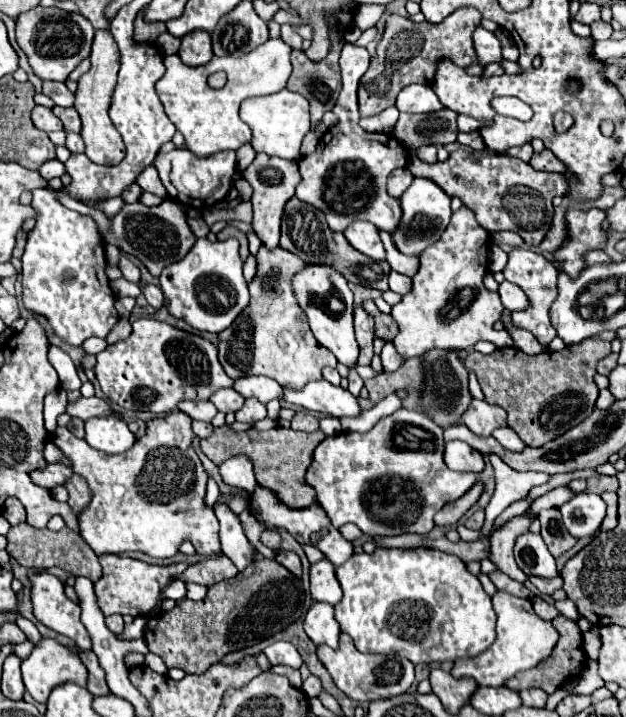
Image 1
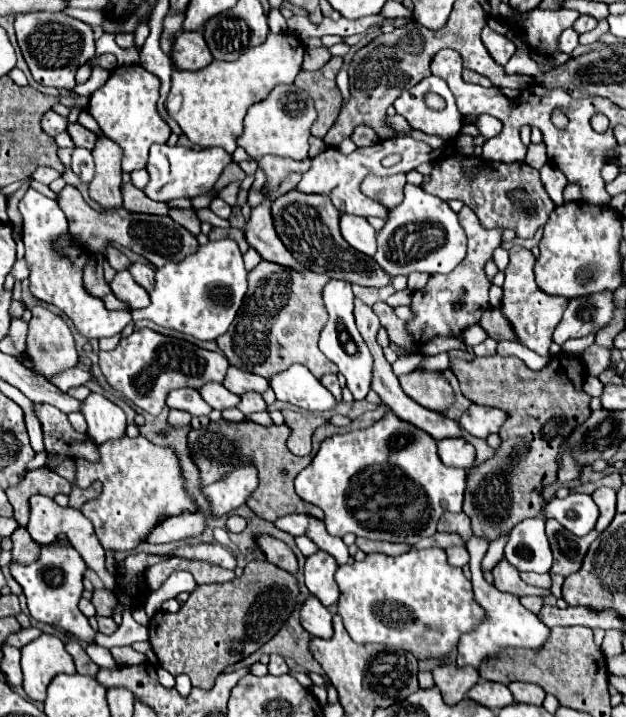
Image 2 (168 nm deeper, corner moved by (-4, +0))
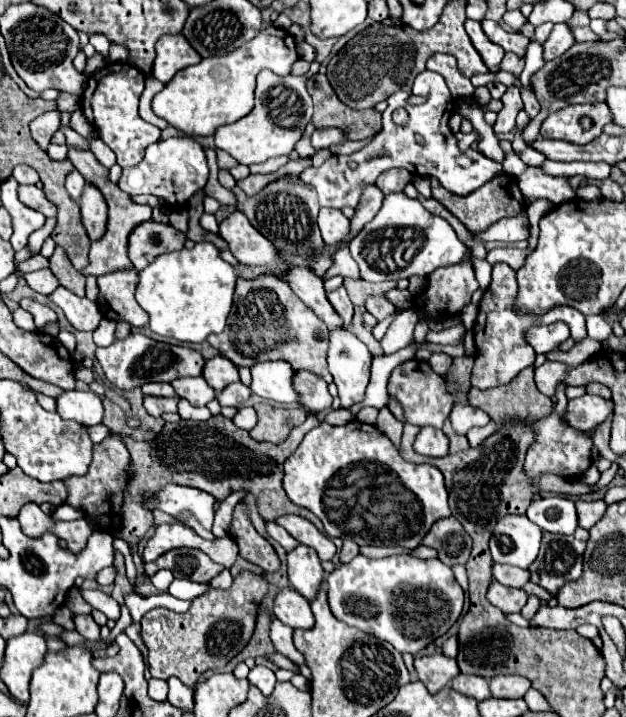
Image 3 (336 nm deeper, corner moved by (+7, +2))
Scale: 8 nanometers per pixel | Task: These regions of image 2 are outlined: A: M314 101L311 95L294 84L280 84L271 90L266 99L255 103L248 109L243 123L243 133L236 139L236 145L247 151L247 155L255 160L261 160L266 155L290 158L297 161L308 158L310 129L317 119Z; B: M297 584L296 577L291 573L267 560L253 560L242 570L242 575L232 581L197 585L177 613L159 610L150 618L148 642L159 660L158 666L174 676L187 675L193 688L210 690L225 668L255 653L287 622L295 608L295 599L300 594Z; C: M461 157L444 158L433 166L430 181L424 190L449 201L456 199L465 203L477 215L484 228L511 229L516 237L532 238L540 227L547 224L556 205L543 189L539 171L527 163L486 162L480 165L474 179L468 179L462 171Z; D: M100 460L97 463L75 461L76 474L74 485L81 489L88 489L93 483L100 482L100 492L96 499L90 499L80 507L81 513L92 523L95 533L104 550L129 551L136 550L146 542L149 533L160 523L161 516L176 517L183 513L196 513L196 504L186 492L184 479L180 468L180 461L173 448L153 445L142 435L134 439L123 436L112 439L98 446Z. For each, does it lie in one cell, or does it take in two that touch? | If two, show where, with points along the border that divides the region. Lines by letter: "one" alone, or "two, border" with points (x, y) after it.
A: one
B: one
C: one
D: one

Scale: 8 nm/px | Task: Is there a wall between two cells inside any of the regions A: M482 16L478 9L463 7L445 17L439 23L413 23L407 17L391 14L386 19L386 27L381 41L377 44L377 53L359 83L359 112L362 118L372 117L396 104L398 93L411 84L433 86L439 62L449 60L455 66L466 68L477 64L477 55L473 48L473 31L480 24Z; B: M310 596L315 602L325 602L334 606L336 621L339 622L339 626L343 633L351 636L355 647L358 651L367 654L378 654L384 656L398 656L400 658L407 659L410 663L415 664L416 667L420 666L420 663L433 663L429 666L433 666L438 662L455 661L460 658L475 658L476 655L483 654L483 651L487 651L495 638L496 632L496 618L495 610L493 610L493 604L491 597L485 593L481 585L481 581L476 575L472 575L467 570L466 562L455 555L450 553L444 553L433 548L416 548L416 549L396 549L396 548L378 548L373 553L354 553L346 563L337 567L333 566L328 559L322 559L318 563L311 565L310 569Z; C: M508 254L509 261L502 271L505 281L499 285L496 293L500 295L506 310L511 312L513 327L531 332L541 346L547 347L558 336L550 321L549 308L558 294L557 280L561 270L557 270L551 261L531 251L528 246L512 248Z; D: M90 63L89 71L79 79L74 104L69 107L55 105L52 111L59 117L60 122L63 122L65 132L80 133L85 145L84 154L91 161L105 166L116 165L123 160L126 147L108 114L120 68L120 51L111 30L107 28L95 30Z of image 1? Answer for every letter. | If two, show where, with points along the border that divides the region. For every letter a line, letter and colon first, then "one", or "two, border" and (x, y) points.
A: one
B: two, border (336, 567), (335, 576), (342, 590), (342, 596), (333, 605)
C: two, border (505, 280), (514, 282), (529, 299), (529, 305), (526, 309), (511, 312)
D: two, border (71, 106), (78, 112), (81, 121), (80, 132)

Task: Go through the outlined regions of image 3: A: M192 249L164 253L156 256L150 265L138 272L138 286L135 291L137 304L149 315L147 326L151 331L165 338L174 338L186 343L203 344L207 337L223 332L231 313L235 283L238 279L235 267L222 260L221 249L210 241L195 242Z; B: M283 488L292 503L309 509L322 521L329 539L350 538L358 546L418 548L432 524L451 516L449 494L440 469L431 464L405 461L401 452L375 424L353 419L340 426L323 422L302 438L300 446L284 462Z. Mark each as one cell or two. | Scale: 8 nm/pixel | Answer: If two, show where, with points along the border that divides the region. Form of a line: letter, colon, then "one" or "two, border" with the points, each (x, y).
A: one
B: one

